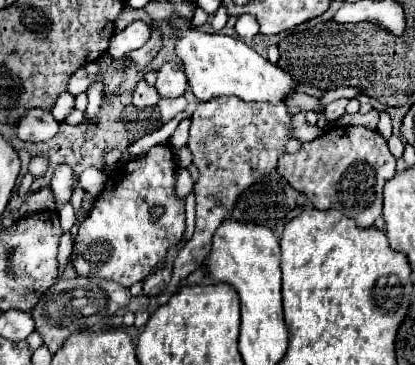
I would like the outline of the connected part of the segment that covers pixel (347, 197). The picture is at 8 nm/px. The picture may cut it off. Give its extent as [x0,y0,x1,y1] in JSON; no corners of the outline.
[277,126,395,228]

